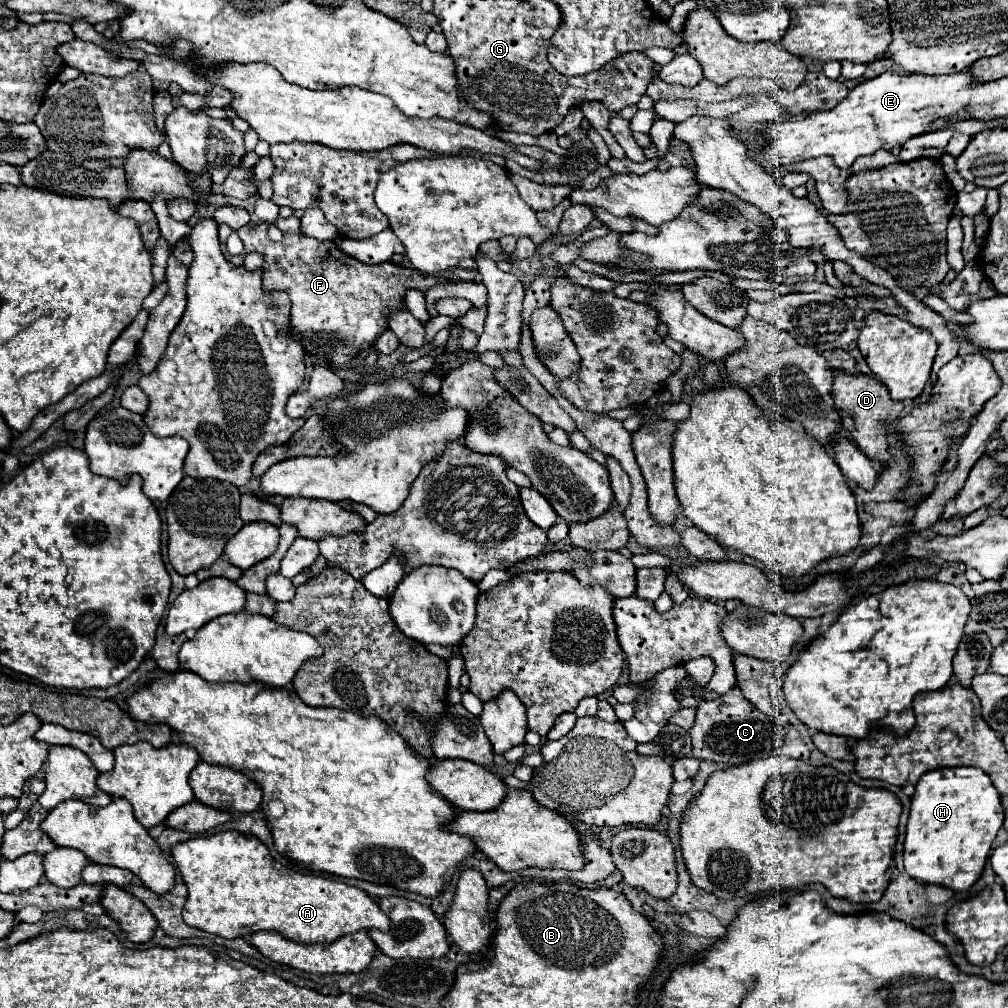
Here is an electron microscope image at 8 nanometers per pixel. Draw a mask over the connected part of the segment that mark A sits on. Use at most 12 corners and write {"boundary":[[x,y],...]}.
{"boundary":[[253,834],[175,844],[183,920],[221,938],[391,928],[367,892]]}

